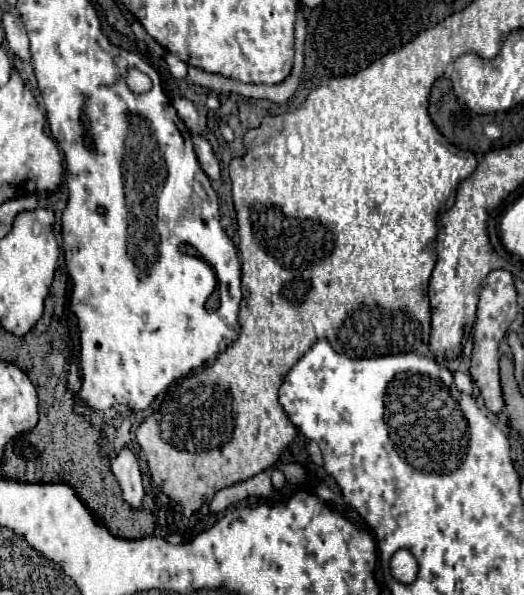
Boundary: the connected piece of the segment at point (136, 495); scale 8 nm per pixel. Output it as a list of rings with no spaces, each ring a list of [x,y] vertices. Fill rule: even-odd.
[[[124,446],[112,458],[112,472],[120,482],[120,488],[122,488],[126,502],[134,508],[140,508],[142,498],[144,498],[144,486],[142,486],[142,474],[140,474],[138,460],[130,448]]]

